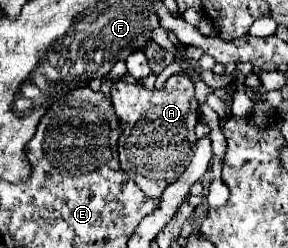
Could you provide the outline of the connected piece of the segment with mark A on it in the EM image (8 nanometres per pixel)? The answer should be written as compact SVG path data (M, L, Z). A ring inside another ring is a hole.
M184 71L172 75L162 89L154 89L154 91L148 91L142 83L126 85L122 81L116 81L112 85L110 101L114 105L122 129L122 135L118 139L118 155L124 173L142 189L146 197L160 197L164 189L172 181L176 181L176 177L180 177L180 173L184 171L184 167L192 157L192 147L196 143L194 127L198 123L198 101L194 99L194 81Z

